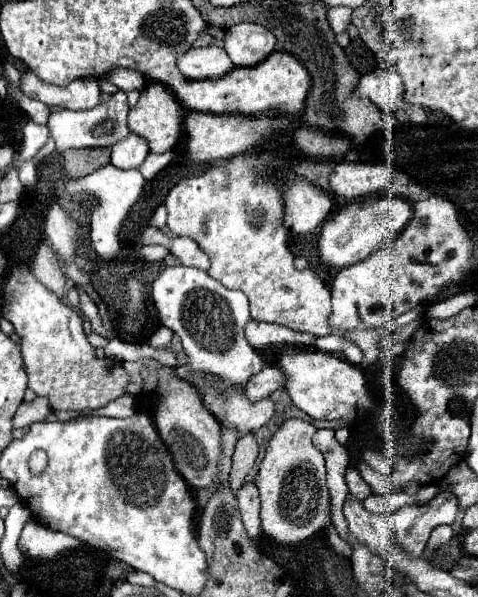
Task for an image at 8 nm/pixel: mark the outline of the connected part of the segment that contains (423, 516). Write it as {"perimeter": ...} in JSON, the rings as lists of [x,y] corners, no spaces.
{"perimeter":[[[442,488],[438,496],[424,508],[404,506],[396,510],[396,542],[412,556],[422,556],[430,530],[438,524],[452,524],[458,512],[458,498],[450,488]]]}

